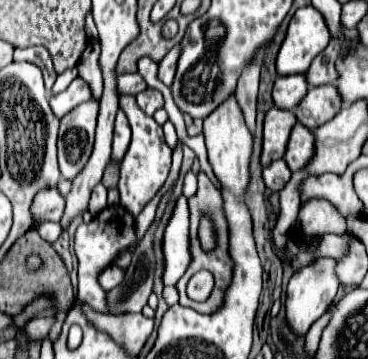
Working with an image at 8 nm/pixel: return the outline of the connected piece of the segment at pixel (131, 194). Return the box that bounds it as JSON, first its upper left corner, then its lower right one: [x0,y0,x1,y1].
[120,95,172,217]

